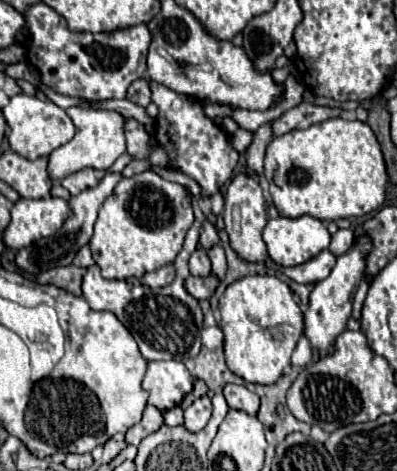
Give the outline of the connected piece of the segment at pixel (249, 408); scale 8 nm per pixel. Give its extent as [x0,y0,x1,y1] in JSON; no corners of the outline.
[222,383,260,415]

